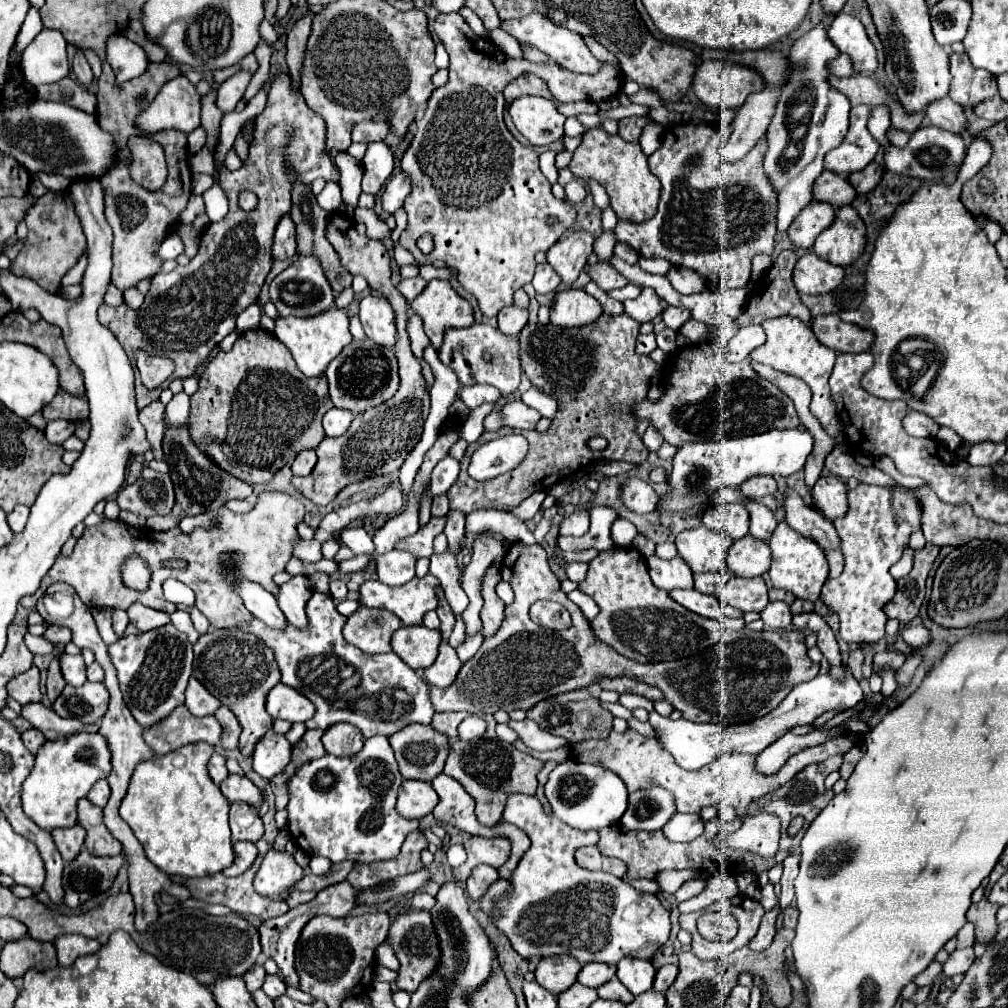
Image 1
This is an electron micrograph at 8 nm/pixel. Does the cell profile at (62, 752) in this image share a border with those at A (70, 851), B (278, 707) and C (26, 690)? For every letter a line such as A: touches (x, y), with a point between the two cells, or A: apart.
A: touches (64, 827)
B: apart
C: apart

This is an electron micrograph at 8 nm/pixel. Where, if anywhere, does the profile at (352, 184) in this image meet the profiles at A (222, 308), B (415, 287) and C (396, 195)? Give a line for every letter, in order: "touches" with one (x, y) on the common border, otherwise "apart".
A: touches (337, 170)
B: apart
C: apart

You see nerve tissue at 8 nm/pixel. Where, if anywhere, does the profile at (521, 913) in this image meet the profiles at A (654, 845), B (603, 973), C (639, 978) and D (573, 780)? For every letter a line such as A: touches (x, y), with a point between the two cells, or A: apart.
A: touches (599, 838)
B: touches (600, 962)
C: touches (633, 957)
D: touches (571, 825)

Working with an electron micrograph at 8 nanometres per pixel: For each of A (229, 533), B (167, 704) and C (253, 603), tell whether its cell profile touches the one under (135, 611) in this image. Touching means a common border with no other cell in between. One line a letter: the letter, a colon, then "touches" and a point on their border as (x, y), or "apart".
A: touches (147, 606)
B: touches (156, 627)
C: apart

